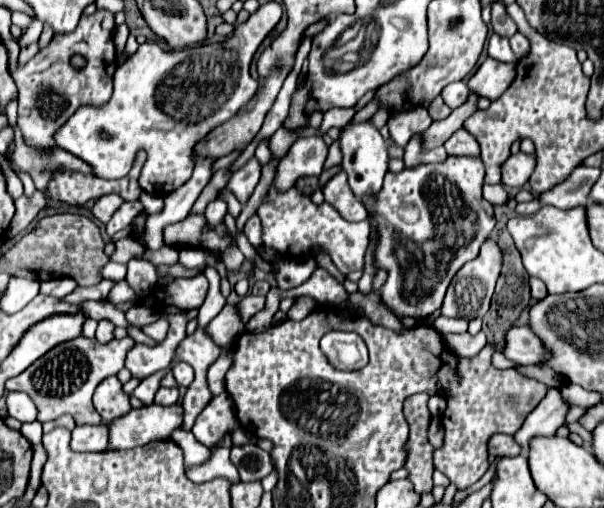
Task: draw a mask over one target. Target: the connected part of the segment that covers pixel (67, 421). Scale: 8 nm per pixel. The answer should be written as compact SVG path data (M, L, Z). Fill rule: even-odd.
M64 414L62 418L58 418L58 420L52 420L52 422L44 422L42 424L44 428L48 428L48 432L52 430L52 428L56 428L56 426L64 426L64 428L68 428L68 430L74 430L74 418L70 416L70 414Z

